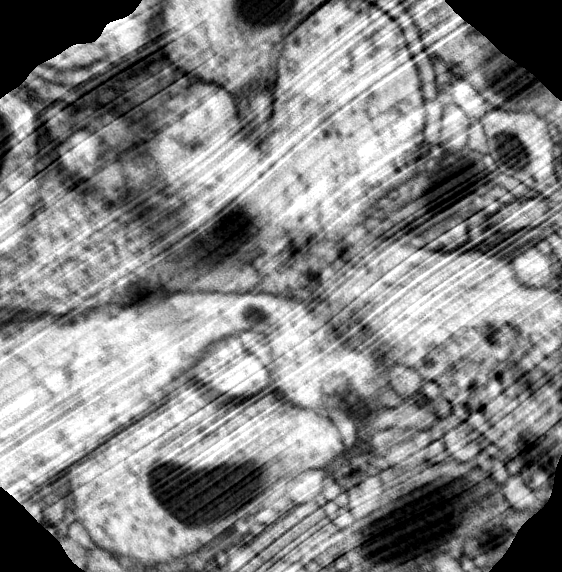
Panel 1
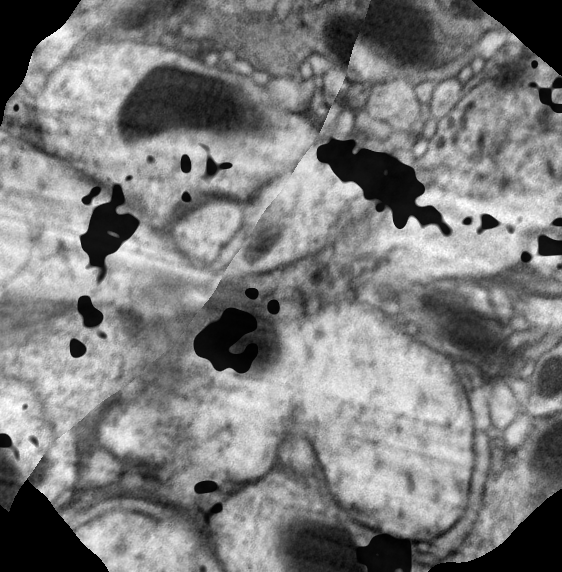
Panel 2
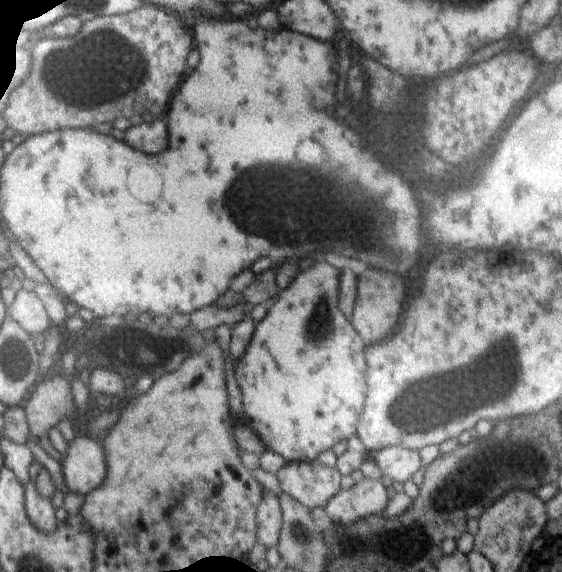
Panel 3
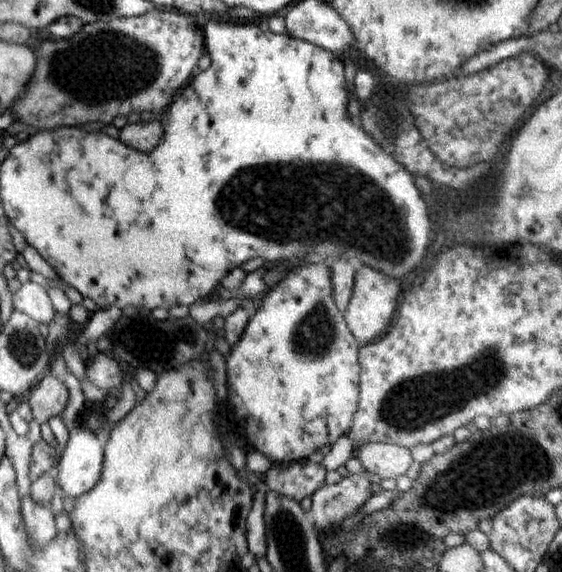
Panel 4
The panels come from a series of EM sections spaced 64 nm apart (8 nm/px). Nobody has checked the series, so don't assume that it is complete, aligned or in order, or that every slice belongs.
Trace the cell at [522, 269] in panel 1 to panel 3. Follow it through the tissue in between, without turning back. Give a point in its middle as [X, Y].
[85, 464]

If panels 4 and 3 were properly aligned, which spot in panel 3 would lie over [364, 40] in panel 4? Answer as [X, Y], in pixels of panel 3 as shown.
[359, 31]

